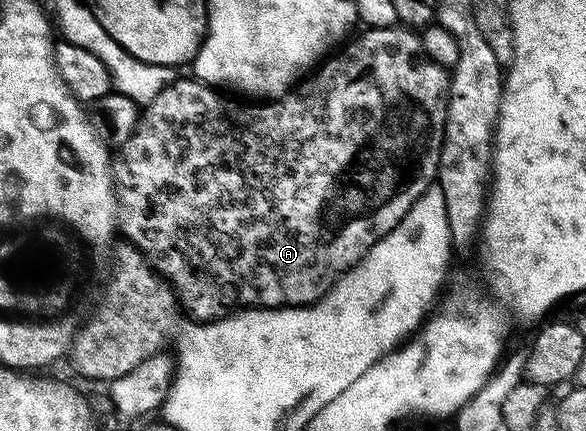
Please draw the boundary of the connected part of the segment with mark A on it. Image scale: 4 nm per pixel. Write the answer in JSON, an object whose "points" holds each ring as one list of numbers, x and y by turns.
{"points":[[386,25,368,27,363,31,365,33,361,37,354,38,352,42,349,40,343,48,333,52,328,69,324,69,320,77,312,77,312,81,308,81,308,85,304,85,300,93,292,93,288,101,268,99,263,103,256,103,260,105,243,105,240,102,242,100,233,99,221,91,204,89,202,81,191,75,181,76,171,81,150,104,143,106,134,135,130,135,130,139,126,139,126,143,115,150,112,158,112,183,116,194,119,236,127,244,139,249,149,265,172,286,183,312,185,309,192,316,189,318,193,322,215,321,225,316,226,311,236,311,241,307,282,309,307,305,323,297,338,275,356,264,356,245,360,251,367,250,374,237,372,232,376,229,376,221,372,216,395,195,396,177,404,181,408,176,420,177,431,169,433,172,440,156,440,142,444,139,449,70,424,54,420,33,411,28]]}

